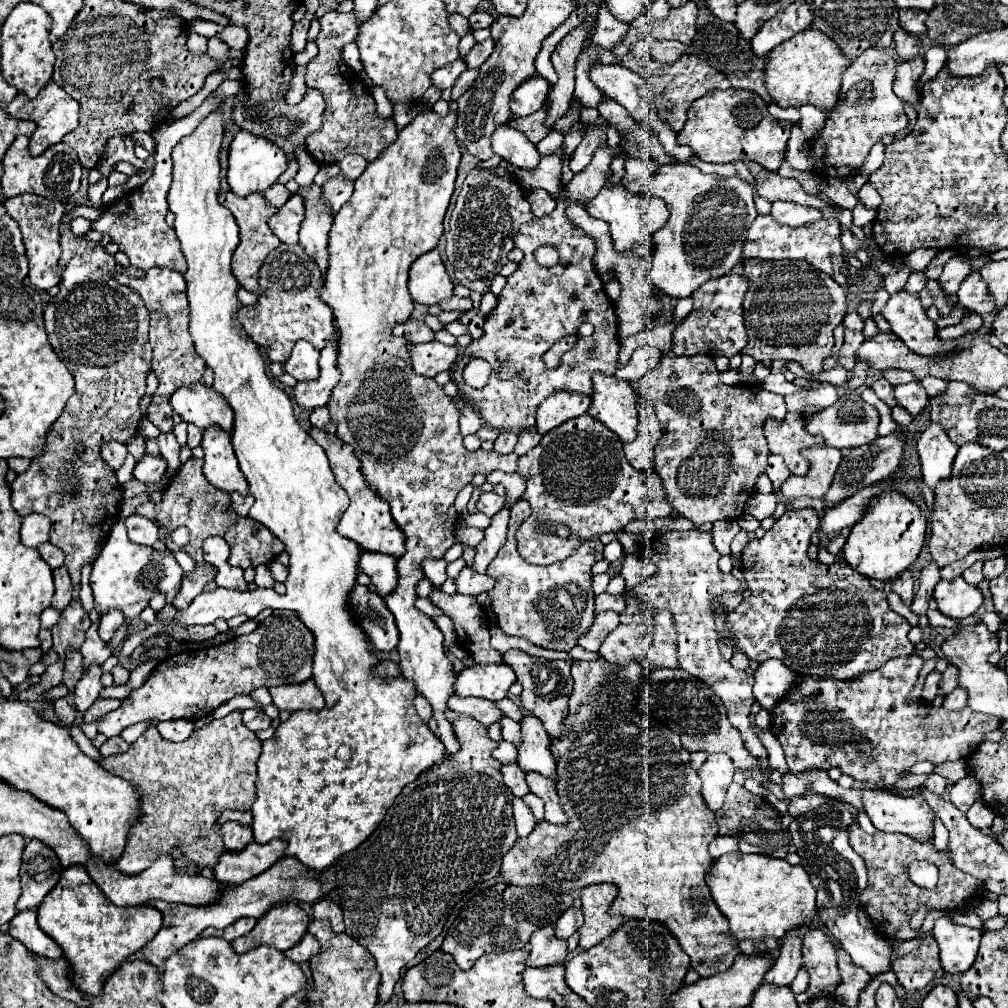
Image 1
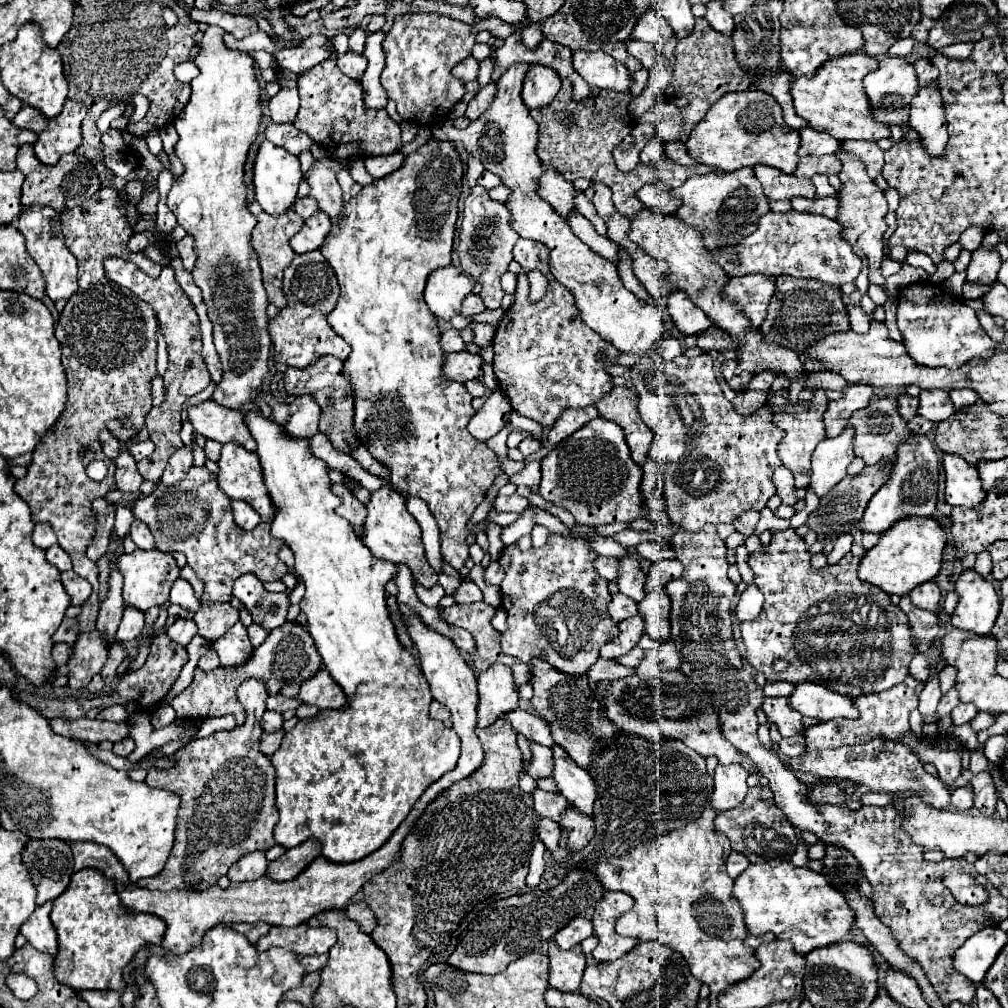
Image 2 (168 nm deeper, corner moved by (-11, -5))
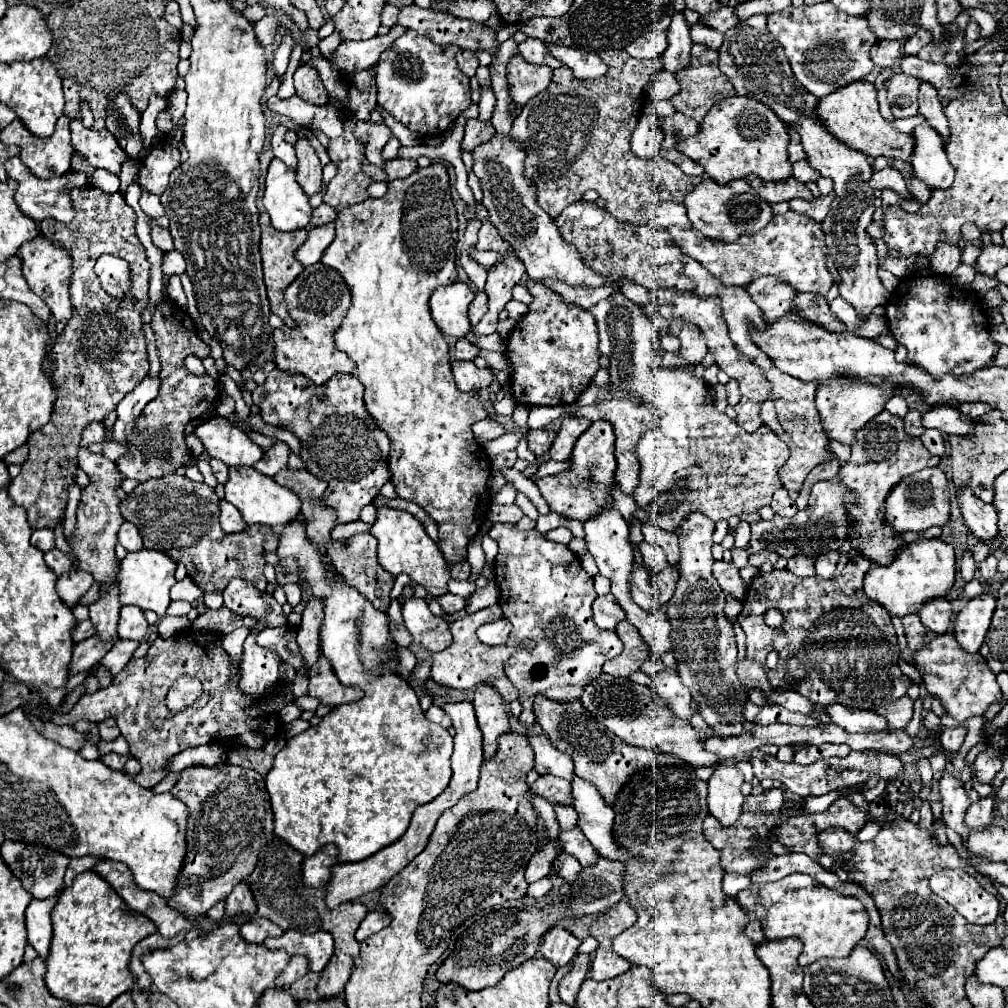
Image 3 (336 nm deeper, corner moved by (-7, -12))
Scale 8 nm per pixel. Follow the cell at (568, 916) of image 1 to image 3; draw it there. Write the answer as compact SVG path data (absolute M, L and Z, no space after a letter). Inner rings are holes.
M552 928L550 932L544 934L540 952L554 966L564 966L574 958L578 946L580 946L580 940L576 936L572 936L564 928Z

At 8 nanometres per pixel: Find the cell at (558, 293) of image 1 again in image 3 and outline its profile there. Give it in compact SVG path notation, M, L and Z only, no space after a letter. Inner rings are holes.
M528 280L534 296L528 314L516 324L508 340L508 358L512 364L512 394L518 404L526 406L566 406L590 386L600 368L598 326L590 312L572 304L560 304L560 296L548 292L544 284Z

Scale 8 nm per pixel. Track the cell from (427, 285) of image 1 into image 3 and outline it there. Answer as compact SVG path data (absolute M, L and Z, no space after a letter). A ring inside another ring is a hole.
M454 282L450 286L438 288L430 298L432 318L436 326L446 336L464 338L472 324L468 320L468 306L474 300L474 292L464 282Z

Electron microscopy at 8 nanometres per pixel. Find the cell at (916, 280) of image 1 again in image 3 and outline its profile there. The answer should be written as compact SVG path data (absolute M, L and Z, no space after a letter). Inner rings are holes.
M938 242L934 254L928 260L930 260L930 268L936 274L950 276L960 266L960 262L962 262L962 250L958 246L954 246L954 244Z

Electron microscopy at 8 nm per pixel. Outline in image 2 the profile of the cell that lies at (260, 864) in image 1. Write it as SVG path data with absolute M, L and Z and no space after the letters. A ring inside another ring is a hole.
M308 839L298 847L286 849L286 853L276 861L270 861L266 877L272 881L288 881L296 877L296 873L300 873L300 869L304 869L318 855L320 855L320 843L316 839Z

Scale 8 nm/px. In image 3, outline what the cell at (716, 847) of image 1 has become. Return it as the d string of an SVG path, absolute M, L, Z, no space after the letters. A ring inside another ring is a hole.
M724 874L722 890L724 890L726 896L736 898L736 894L746 890L750 884L752 884L752 880L748 880L748 876L742 876L742 874Z

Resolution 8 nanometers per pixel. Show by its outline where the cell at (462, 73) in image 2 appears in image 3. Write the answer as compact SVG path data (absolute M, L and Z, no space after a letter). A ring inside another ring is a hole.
M460 50L456 54L456 60L458 60L458 68L466 74L466 76L474 76L476 74L476 68L478 68L478 58L474 52L468 52L468 50Z

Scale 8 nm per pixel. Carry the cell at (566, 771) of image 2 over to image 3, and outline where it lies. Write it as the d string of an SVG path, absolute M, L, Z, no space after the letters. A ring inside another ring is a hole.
M574 776L572 794L574 794L574 810L580 816L580 830L590 840L594 850L608 860L616 862L632 860L632 854L620 848L618 842L614 840L612 834L614 812L610 806L604 804L600 792L592 784Z

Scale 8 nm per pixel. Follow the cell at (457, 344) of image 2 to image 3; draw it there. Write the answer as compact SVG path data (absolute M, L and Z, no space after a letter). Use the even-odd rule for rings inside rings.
M464 338L464 340L458 340L458 344L454 348L454 358L456 360L474 360L478 356L478 352L480 352L480 348Z

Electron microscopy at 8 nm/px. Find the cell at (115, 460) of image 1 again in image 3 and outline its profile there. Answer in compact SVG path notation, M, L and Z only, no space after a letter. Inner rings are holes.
M92 422L82 430L82 440L80 446L90 446L92 442L102 442L104 440L104 424L102 422Z

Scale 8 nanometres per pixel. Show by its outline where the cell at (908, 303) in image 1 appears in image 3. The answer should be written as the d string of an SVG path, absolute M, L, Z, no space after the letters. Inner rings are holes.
M932 276L902 280L886 304L886 320L890 334L908 350L908 360L922 366L932 378L942 378L944 374L968 376L980 368L986 368L998 352L998 346L990 336L990 318L982 310L980 298L976 294L970 294L970 290L956 288L956 284L952 284L948 278L946 282Z

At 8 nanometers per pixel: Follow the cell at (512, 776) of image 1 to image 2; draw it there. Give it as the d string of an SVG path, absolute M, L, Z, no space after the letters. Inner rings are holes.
M534 789L532 797L534 797L534 809L538 815L560 823L560 813L568 807L568 801L564 801L564 797L560 797L560 793Z

